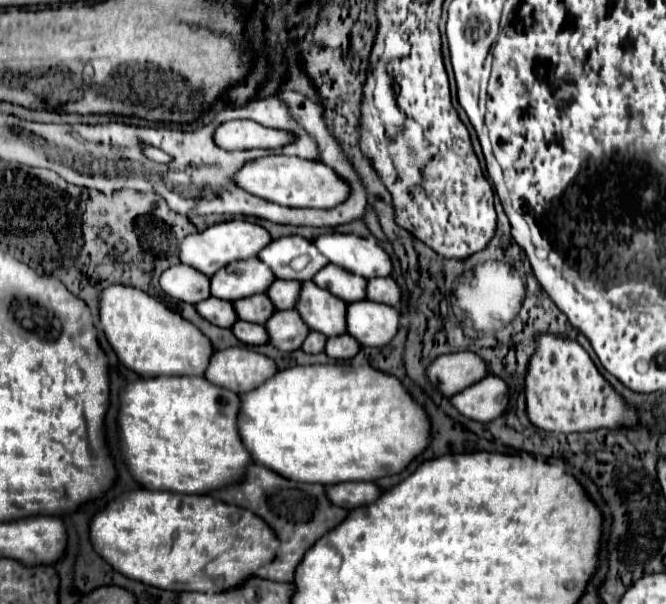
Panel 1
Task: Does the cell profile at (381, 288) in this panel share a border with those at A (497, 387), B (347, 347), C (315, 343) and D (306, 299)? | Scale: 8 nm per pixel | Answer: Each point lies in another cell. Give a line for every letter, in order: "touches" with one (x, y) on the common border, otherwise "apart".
A: apart
B: apart
C: apart
D: apart

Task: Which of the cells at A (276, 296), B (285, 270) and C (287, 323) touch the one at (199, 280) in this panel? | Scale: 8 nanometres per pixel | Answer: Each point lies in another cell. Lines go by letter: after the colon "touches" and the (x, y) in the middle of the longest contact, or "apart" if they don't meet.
A: apart
B: apart
C: apart

